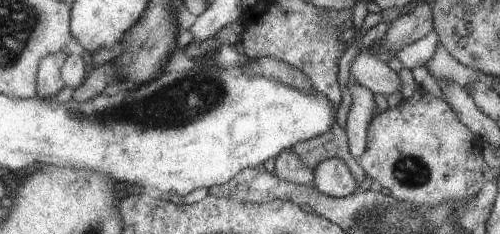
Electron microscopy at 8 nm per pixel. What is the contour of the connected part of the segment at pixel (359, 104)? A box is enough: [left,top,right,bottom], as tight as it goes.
[342,81,380,159]

